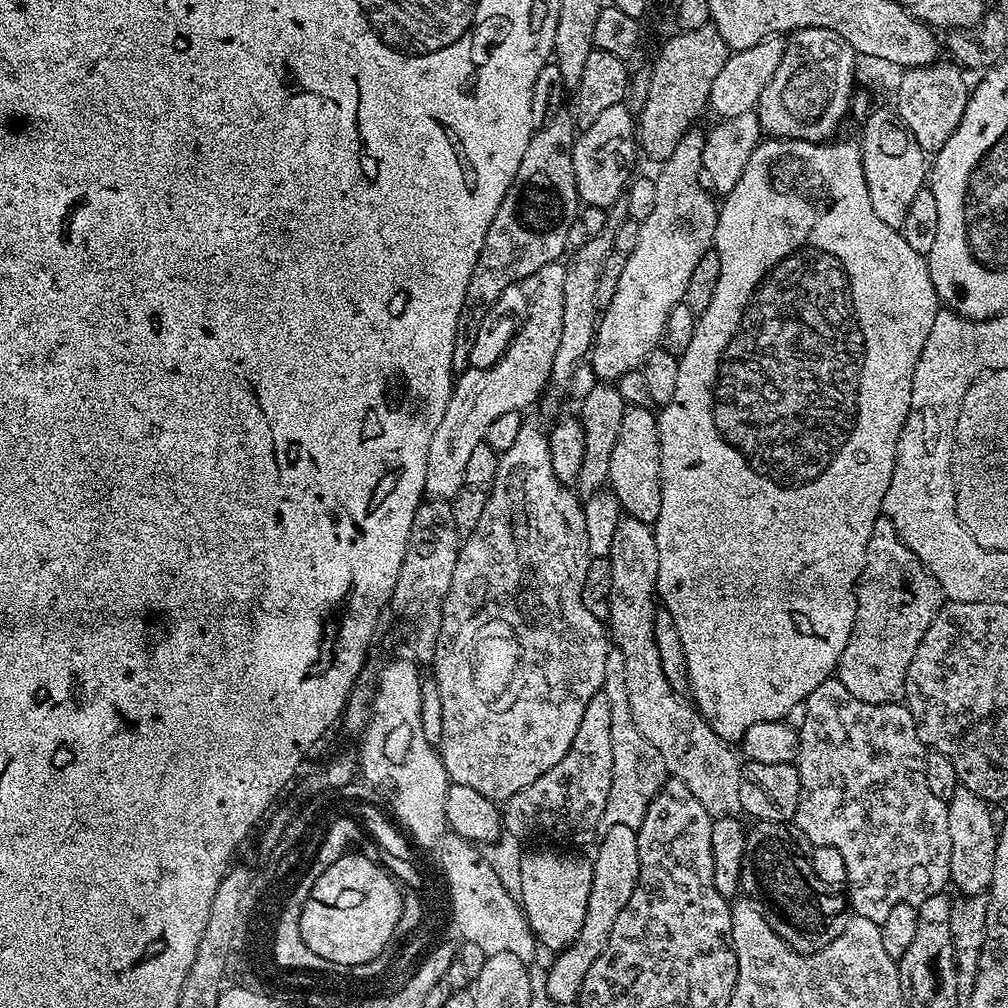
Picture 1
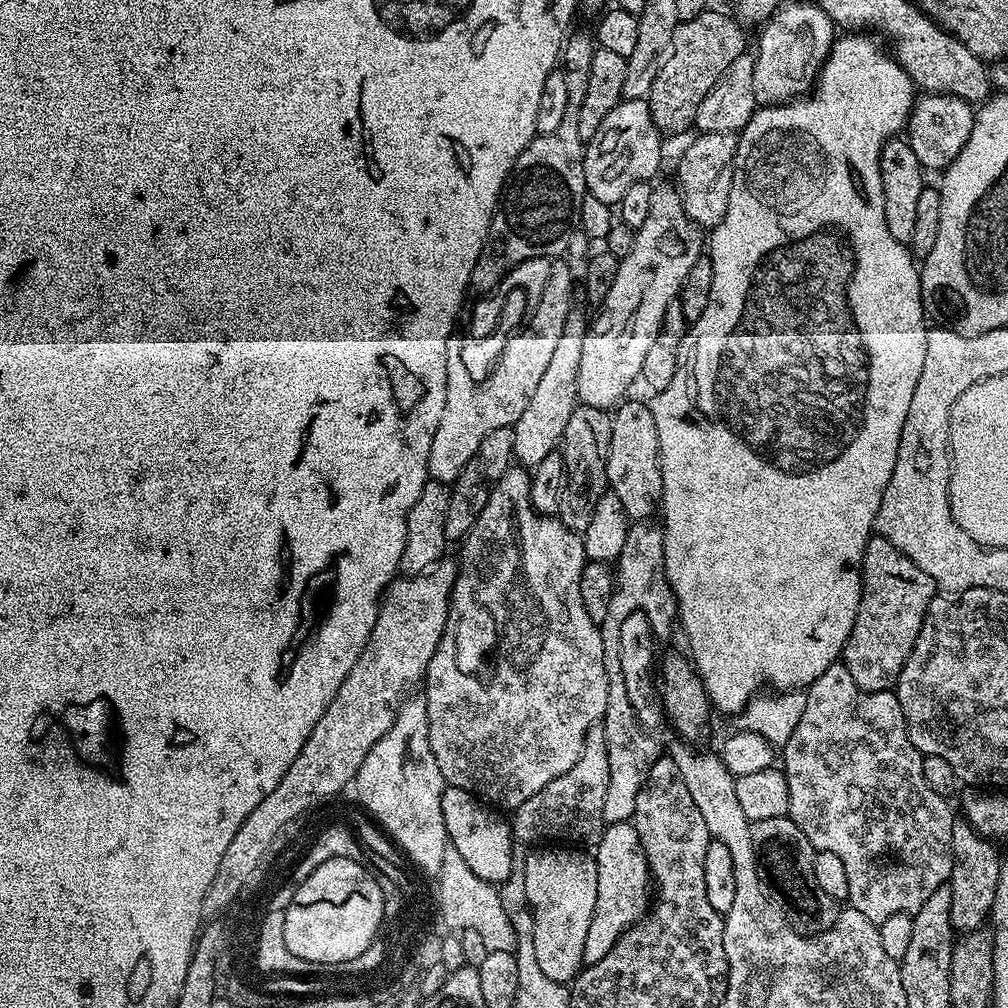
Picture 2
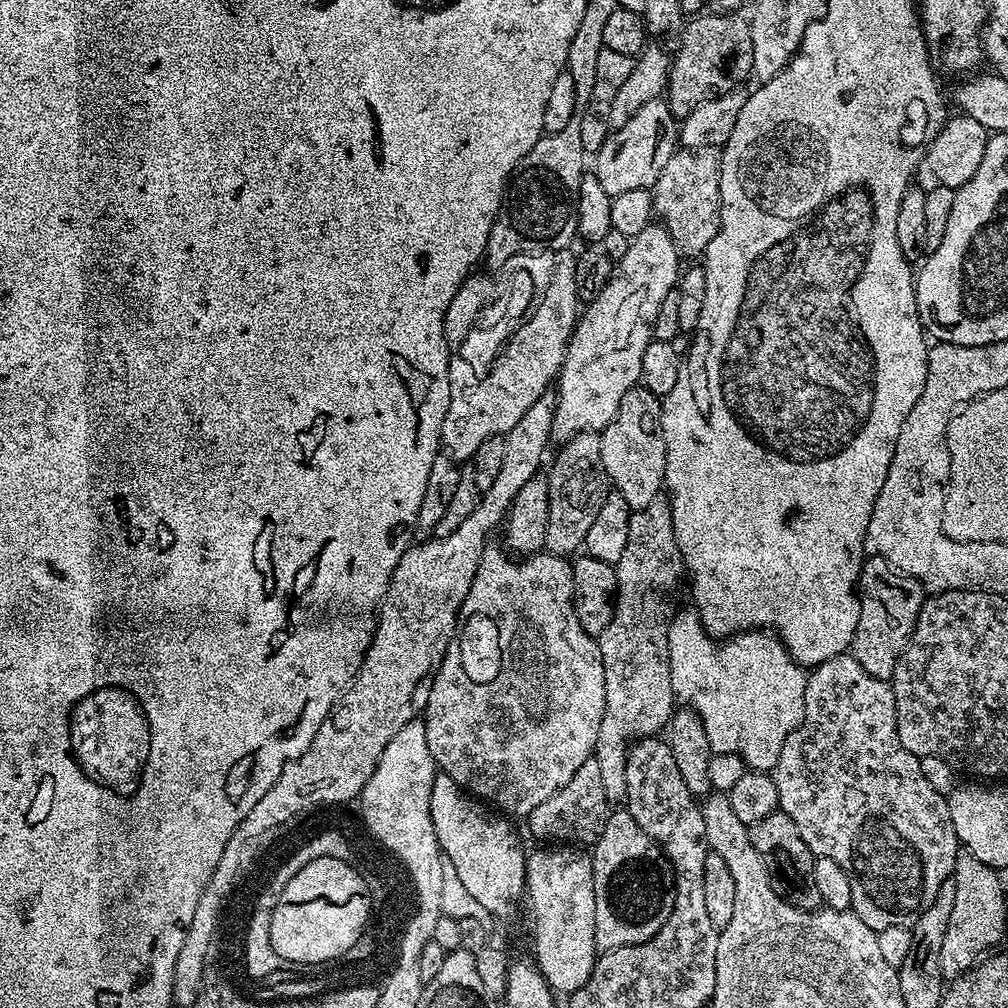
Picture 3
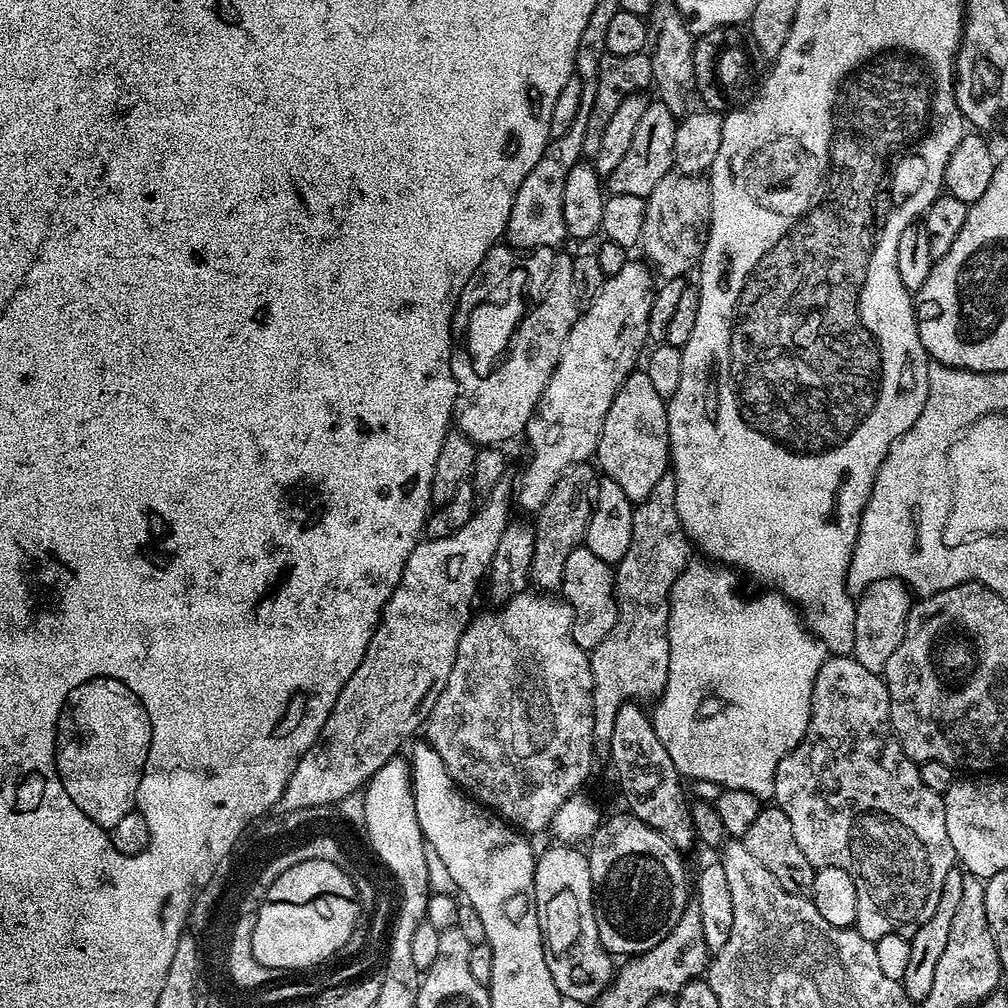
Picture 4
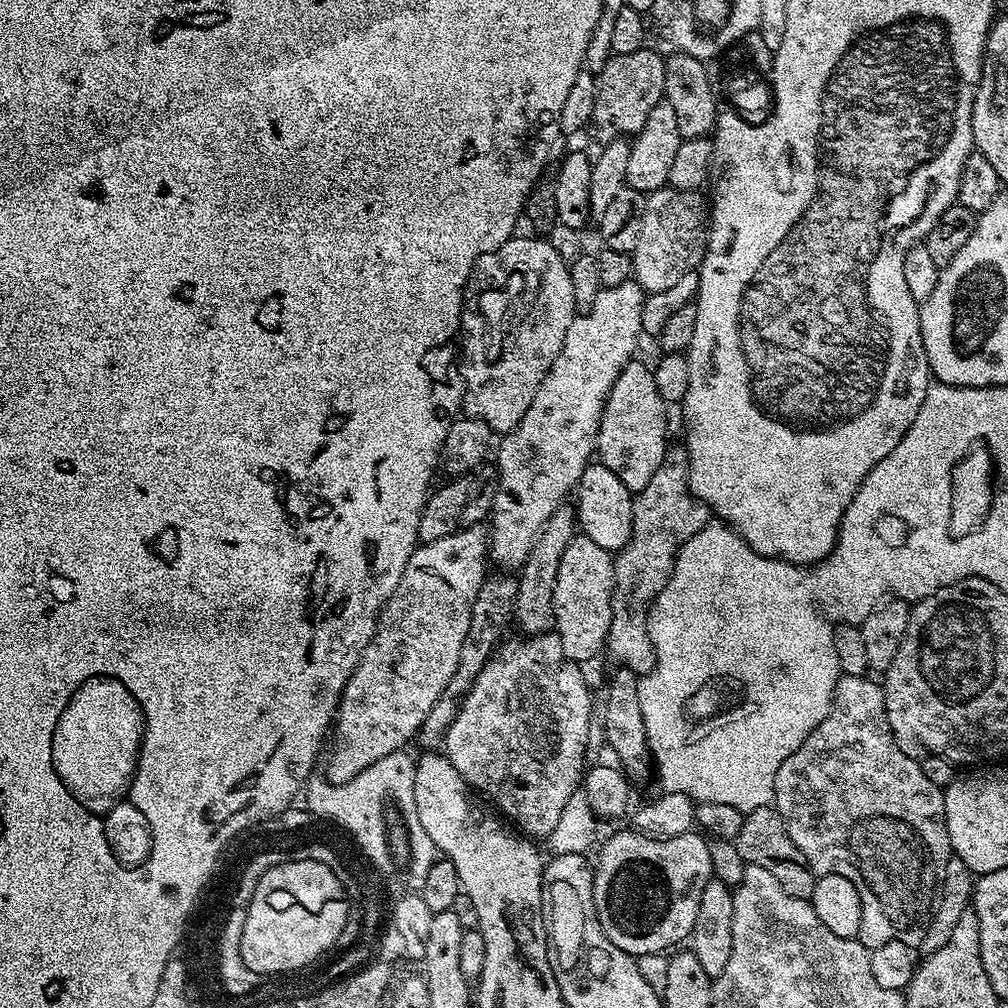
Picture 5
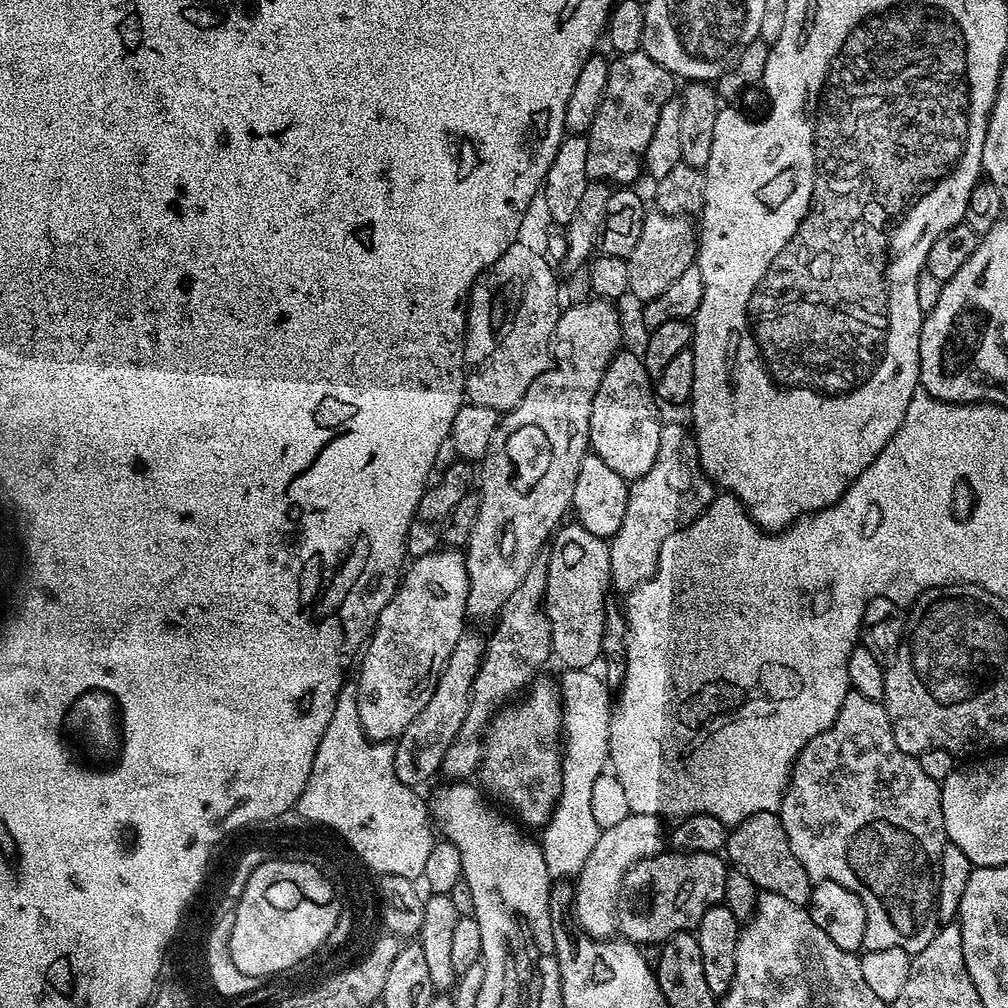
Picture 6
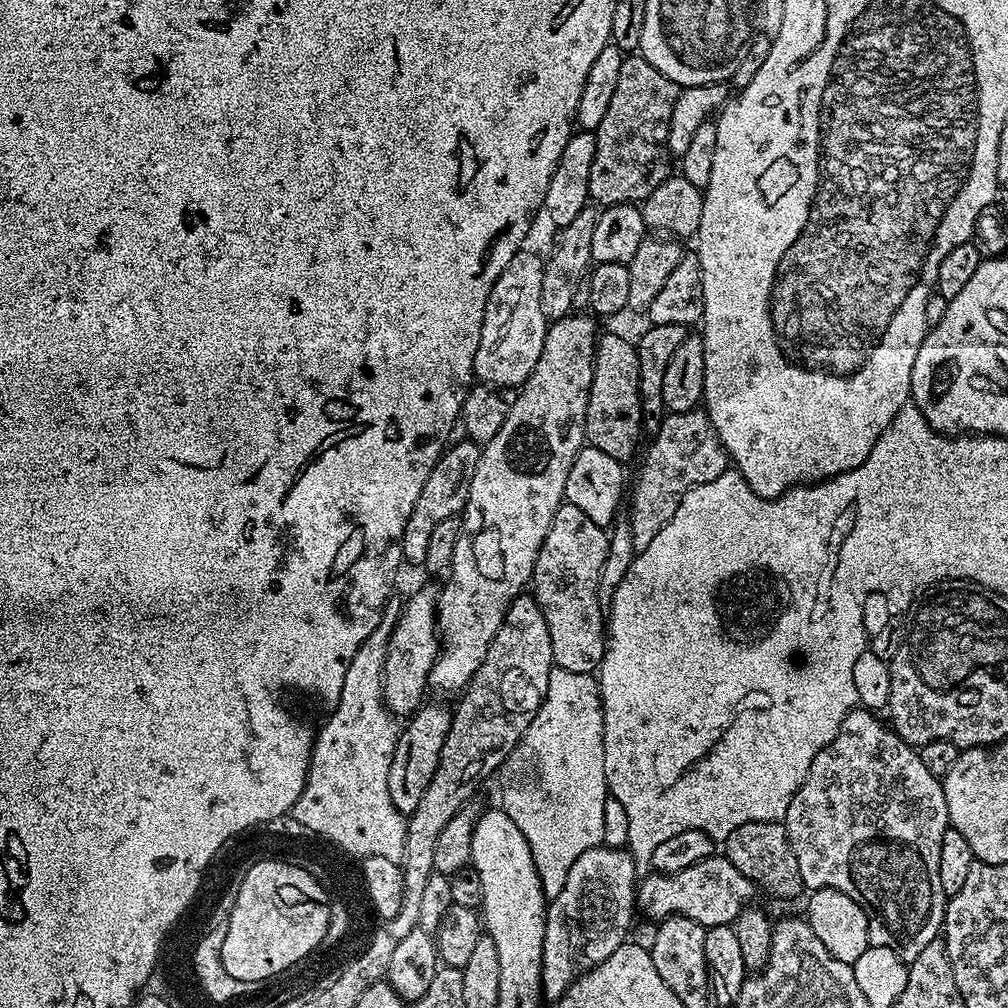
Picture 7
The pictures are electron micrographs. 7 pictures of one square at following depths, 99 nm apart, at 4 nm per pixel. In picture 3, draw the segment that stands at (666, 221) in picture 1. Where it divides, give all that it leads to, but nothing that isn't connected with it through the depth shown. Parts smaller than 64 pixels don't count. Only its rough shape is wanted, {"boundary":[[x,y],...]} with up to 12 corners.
{"boundary":[[653,222],[579,313],[552,440],[599,433],[640,384],[682,257]]}

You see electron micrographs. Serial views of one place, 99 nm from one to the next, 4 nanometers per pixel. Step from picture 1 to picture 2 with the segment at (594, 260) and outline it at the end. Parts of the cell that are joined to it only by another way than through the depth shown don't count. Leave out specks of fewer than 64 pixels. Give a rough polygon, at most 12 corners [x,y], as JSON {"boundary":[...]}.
{"boundary":[[568,313],[558,346],[512,425],[514,457],[534,466],[561,447],[574,414],[582,342]]}

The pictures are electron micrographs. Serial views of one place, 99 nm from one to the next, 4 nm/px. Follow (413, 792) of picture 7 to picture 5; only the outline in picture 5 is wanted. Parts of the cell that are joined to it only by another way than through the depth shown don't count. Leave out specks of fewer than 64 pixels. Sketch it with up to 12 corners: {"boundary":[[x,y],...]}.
{"boundary":[[489,575],[474,598],[470,630],[450,686],[418,741],[432,750],[516,611],[517,577]]}

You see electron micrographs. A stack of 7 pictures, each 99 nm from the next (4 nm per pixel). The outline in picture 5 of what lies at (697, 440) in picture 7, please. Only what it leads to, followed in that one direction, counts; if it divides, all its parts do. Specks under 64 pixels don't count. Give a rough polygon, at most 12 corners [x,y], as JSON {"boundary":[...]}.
{"boundary":[[670,446],[633,495],[614,556],[606,656],[656,664],[648,611],[680,547],[710,522]]}

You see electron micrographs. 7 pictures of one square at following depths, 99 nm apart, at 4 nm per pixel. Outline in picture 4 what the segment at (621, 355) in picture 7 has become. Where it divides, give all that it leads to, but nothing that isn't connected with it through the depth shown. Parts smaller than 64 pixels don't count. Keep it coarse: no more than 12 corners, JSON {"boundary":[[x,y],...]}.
{"boundary":[[632,371],[594,460],[633,502],[669,475],[668,405]]}

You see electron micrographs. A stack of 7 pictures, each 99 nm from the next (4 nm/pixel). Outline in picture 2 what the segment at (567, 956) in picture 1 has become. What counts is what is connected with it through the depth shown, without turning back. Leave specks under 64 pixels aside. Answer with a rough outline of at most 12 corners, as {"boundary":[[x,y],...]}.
{"boundary":[[609,824],[594,849],[598,898],[584,964],[650,908],[638,830]]}

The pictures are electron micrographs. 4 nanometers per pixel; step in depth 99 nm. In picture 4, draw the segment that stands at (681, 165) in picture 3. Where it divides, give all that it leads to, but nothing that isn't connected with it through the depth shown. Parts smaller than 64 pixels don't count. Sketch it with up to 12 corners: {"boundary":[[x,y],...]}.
{"boundary":[[670,171],[645,199],[657,277],[687,277],[712,221],[703,175]]}

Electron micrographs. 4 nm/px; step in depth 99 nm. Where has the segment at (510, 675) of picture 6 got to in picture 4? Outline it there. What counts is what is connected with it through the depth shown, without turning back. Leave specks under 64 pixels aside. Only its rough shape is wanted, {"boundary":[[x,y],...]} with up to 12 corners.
{"boundary":[[588,462],[554,482],[534,520],[537,589],[559,589],[599,484]]}

